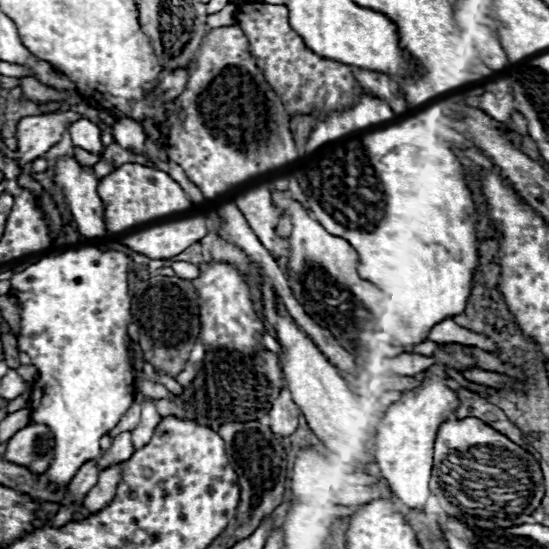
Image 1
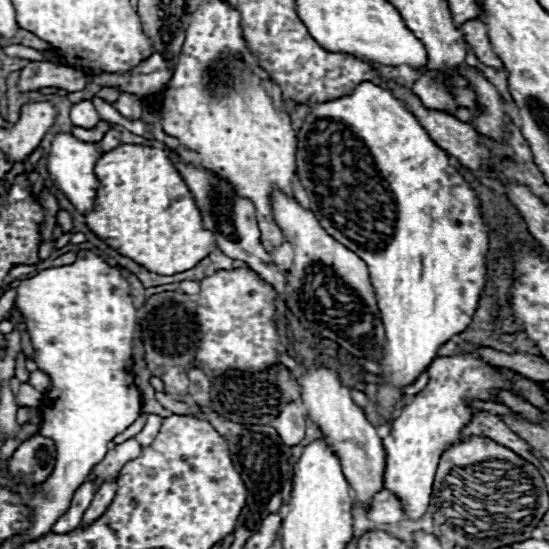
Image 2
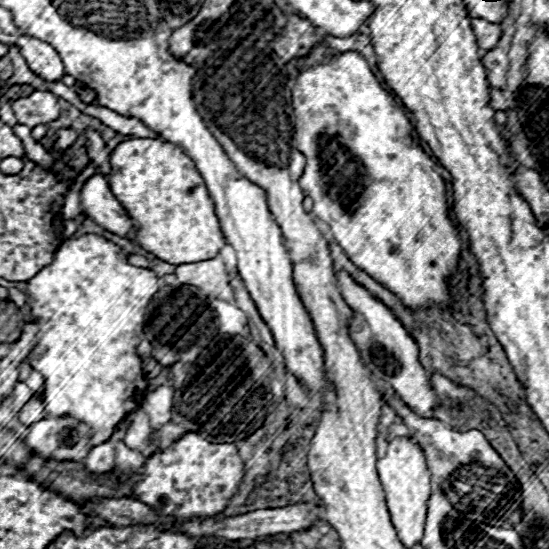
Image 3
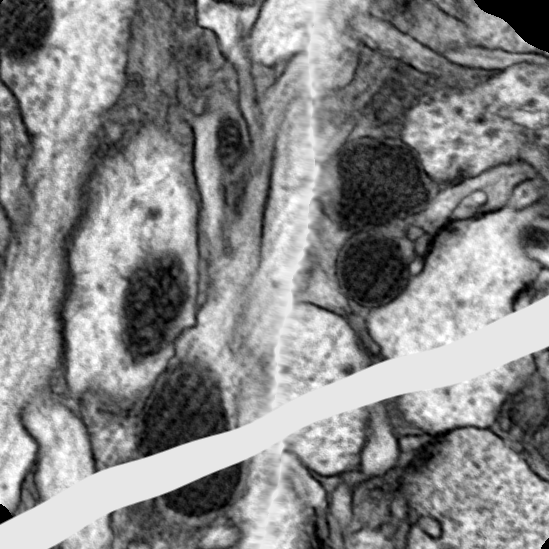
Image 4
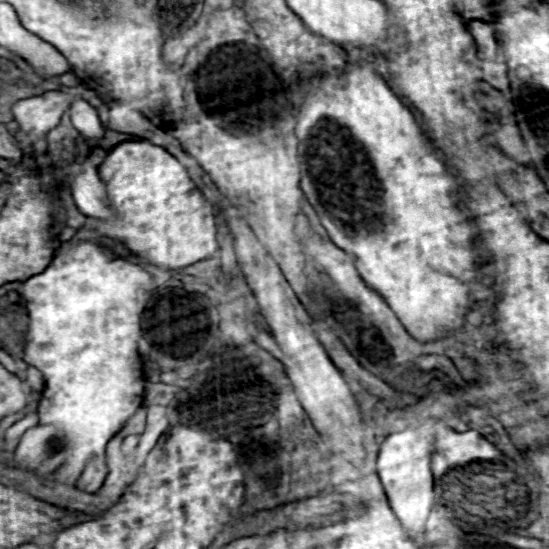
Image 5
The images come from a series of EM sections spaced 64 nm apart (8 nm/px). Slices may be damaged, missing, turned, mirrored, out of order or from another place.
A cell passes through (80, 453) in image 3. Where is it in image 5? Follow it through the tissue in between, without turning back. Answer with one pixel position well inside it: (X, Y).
(43, 449)

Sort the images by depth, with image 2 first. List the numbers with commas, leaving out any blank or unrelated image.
2, 1, 5, 4, 3

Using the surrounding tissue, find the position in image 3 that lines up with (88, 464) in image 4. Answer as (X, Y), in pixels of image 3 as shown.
(298, 6)

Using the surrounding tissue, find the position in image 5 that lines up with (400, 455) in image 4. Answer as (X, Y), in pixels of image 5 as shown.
(75, 205)

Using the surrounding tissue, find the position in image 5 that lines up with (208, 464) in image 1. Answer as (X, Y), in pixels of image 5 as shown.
(213, 464)

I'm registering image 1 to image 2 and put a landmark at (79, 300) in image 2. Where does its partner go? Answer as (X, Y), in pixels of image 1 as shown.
(71, 290)

